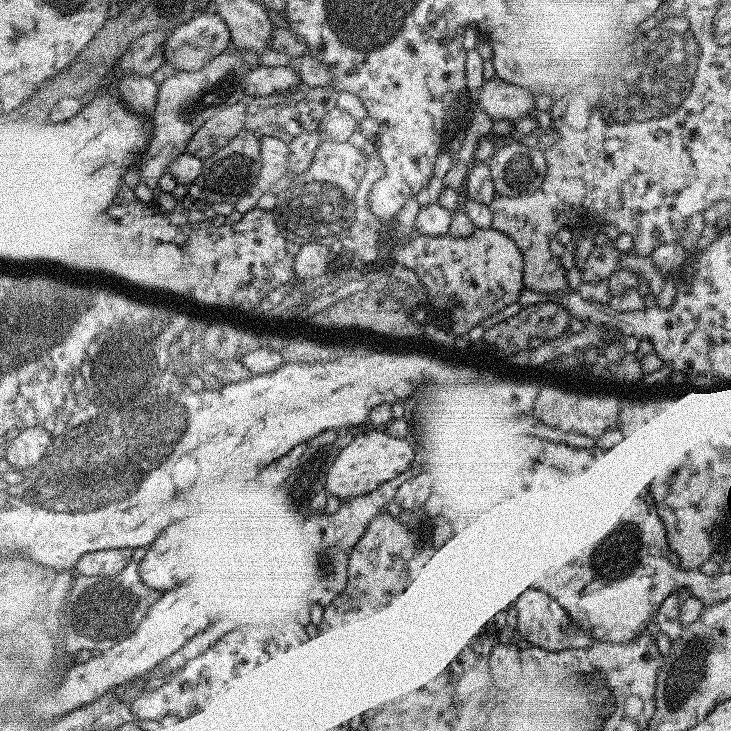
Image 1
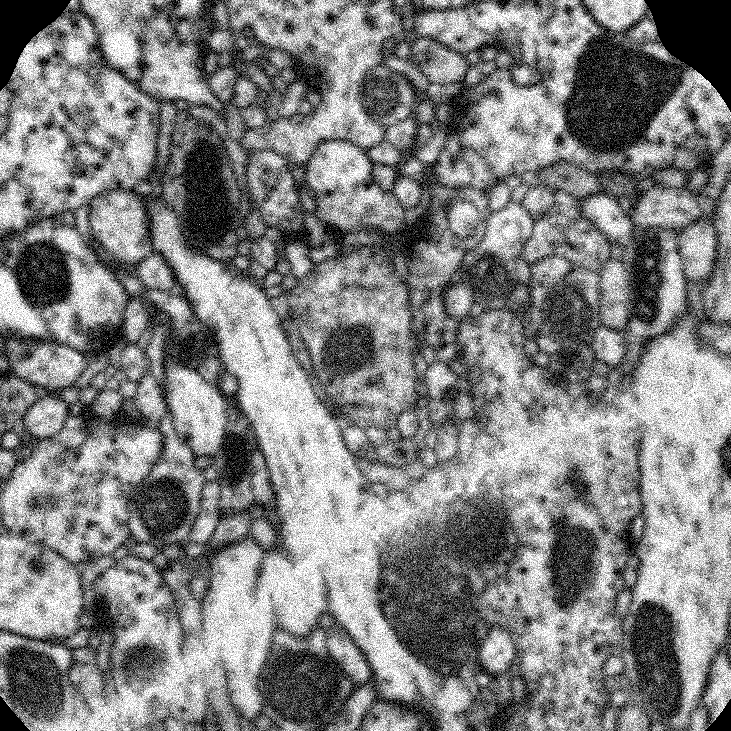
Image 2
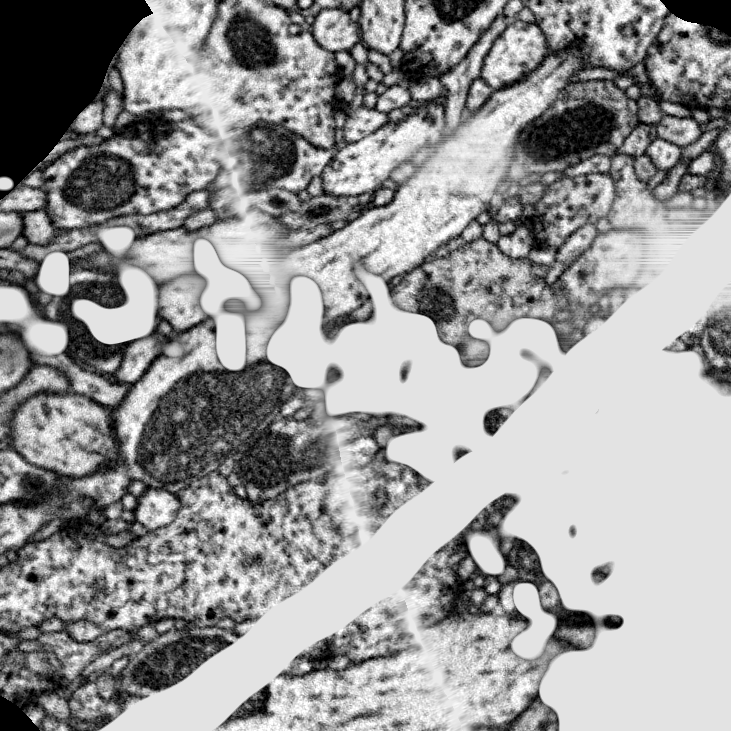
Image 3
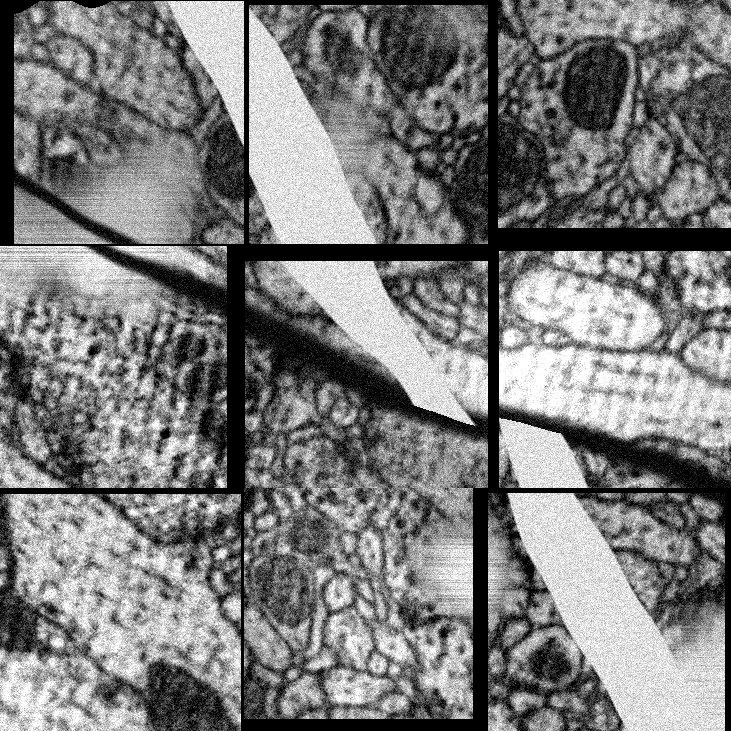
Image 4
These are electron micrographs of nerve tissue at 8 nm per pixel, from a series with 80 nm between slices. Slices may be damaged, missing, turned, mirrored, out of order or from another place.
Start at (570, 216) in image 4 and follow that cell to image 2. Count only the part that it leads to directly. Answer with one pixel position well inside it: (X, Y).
(149, 400)

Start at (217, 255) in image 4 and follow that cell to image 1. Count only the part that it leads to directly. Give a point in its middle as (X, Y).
(108, 562)

